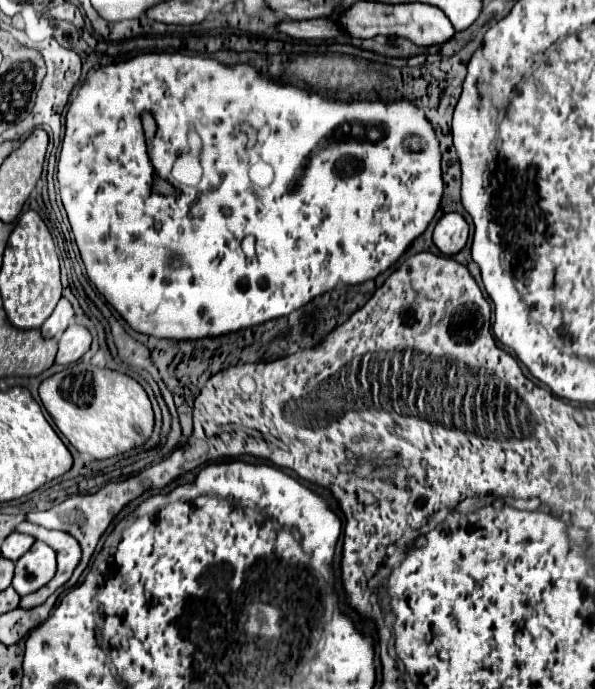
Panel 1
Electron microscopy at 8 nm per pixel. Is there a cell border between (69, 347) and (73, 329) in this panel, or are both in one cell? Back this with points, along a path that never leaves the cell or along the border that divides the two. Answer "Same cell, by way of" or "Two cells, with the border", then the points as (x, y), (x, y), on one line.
Same cell, by way of (73, 345)

